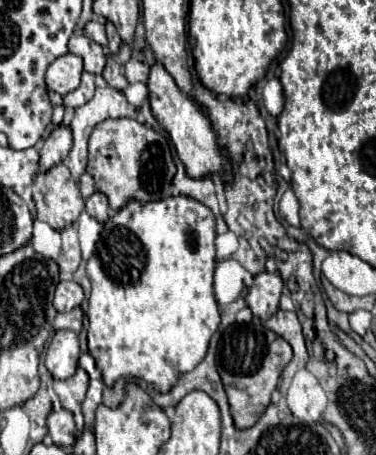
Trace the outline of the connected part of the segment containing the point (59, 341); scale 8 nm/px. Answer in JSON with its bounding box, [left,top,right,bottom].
[45,331,79,379]

